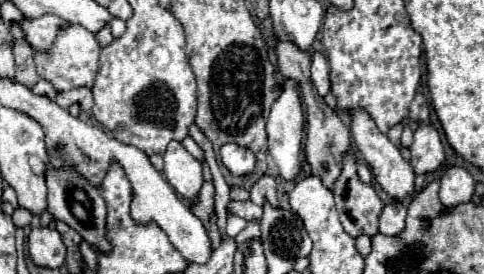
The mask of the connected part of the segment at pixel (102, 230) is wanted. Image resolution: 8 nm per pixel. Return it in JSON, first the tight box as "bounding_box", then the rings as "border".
{"bounding_box":[46,170,112,254],"border":[[[50,170],[46,174],[46,184],[48,184],[48,212],[50,212],[50,216],[54,220],[66,222],[98,252],[110,254],[112,244],[106,236],[106,202],[102,198],[102,192],[98,188],[90,186],[82,176],[74,174],[72,170],[68,170],[68,172]]]}

